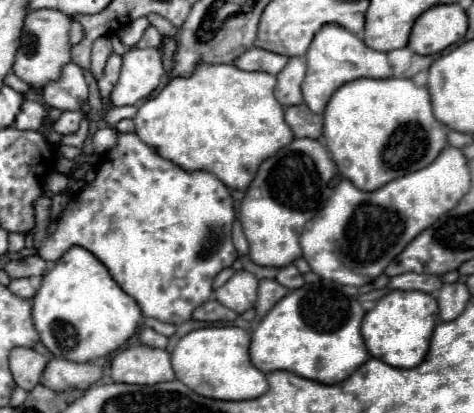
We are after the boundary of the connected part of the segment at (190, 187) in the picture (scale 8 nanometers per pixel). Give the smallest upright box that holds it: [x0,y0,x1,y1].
[32,133,238,325]

